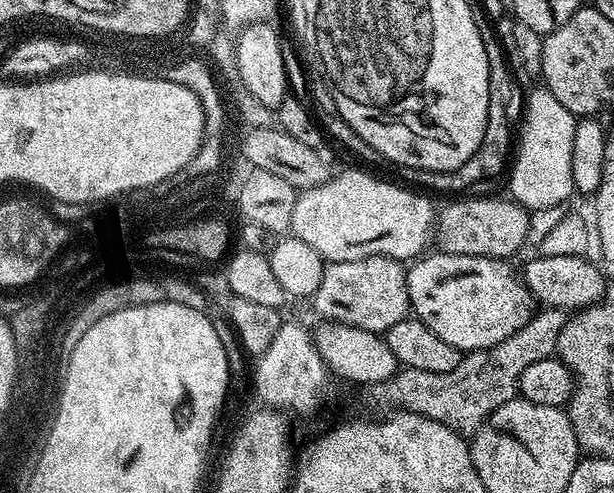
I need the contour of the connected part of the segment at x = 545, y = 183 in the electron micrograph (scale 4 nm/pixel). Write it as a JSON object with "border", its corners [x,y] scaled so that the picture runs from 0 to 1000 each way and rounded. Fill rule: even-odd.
{"border":[[[891,178],[860,185],[852,207],[855,249],[845,256],[845,286],[839,296],[839,318],[832,329],[836,355],[829,361],[829,385],[836,408],[849,412],[863,428],[888,426],[907,418],[935,391],[930,349],[932,280],[936,276],[936,233]],[[842,312],[842,323],[840,320]],[[837,327],[837,329],[836,329]]]}

